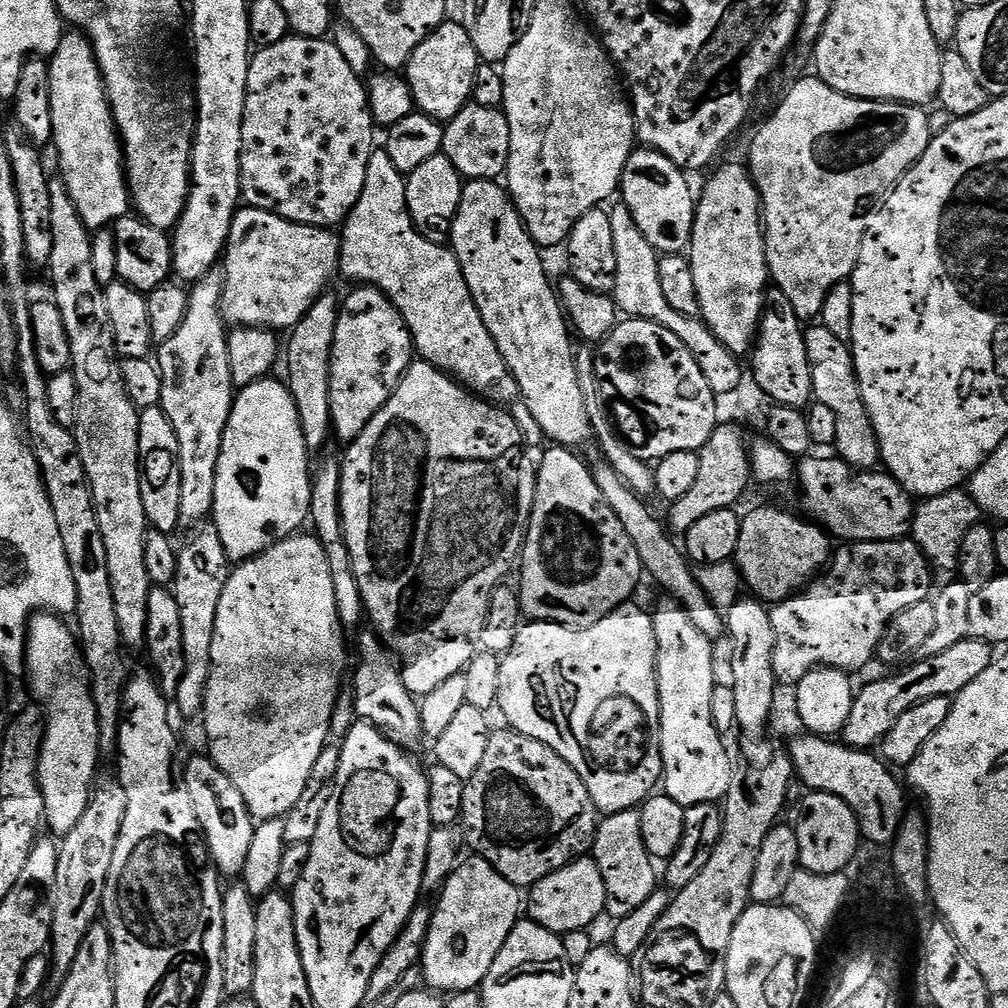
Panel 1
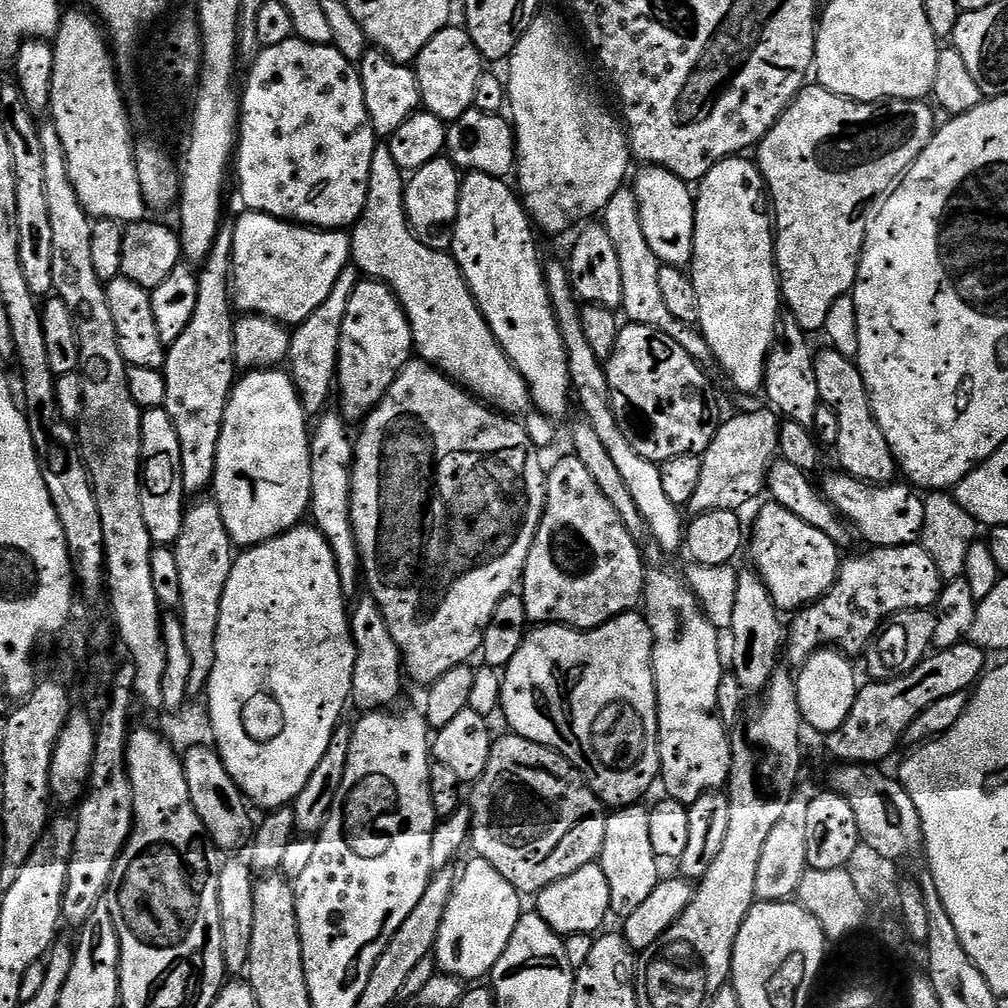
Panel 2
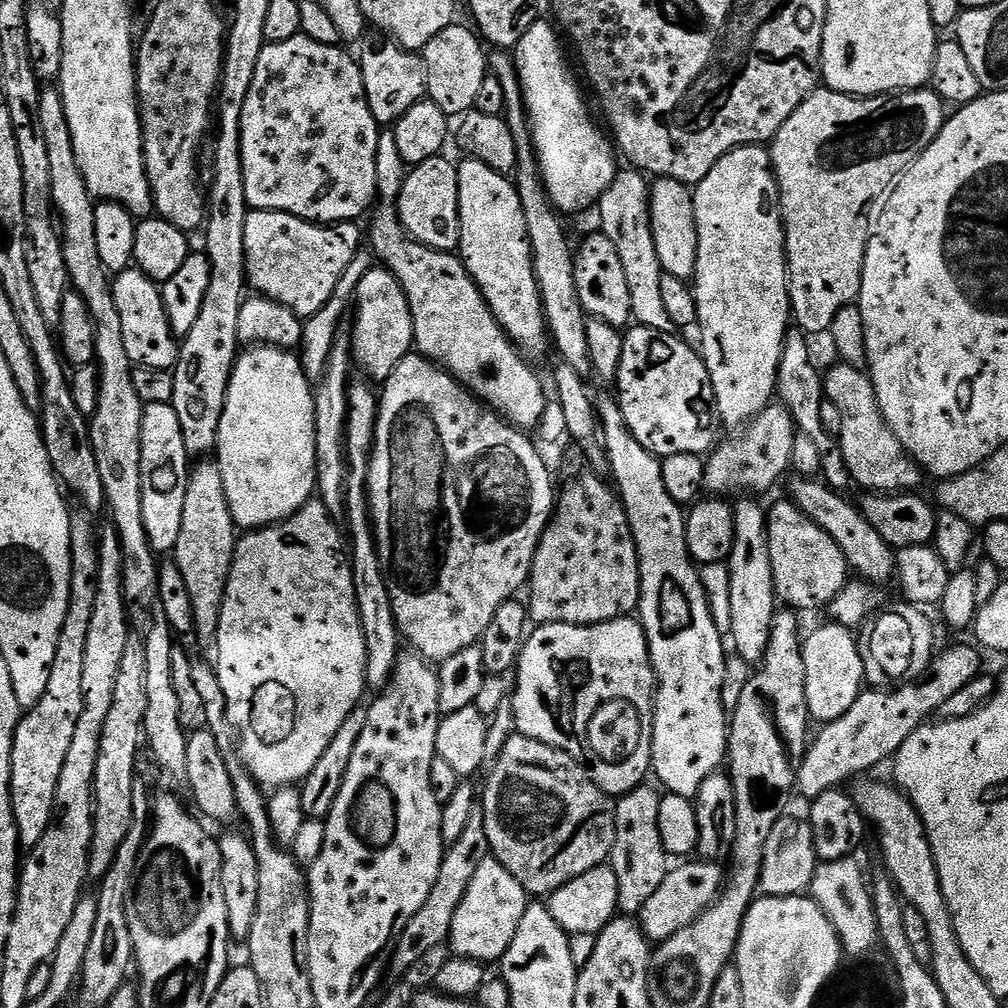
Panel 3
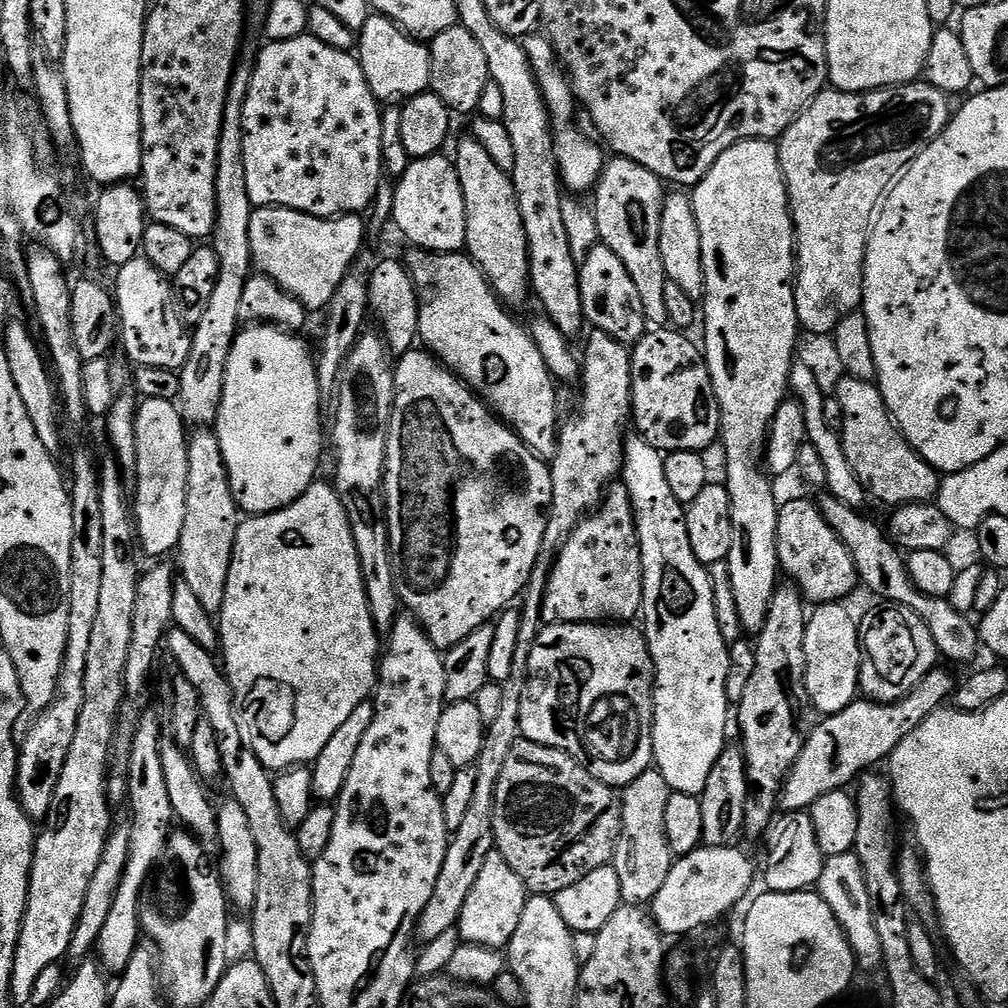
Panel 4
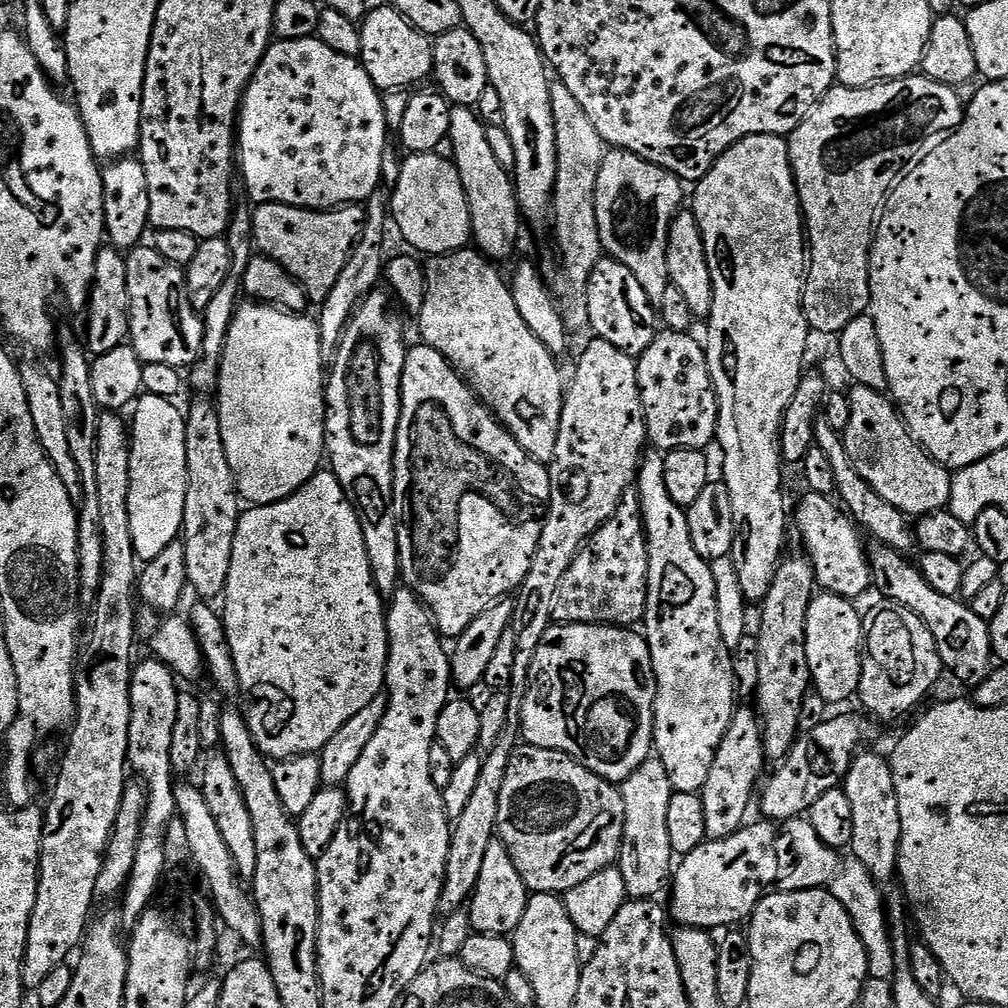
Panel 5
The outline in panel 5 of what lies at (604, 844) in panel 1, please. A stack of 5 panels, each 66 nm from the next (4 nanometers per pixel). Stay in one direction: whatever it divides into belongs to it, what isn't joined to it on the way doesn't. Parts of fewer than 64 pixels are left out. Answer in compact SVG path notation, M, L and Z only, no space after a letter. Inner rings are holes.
M649 758L619 785L626 806L624 841L620 847L618 867L622 882L633 900L651 900L669 887L674 875L674 853L670 846L670 834L666 830L666 813L670 811L673 786L666 766L658 758Z

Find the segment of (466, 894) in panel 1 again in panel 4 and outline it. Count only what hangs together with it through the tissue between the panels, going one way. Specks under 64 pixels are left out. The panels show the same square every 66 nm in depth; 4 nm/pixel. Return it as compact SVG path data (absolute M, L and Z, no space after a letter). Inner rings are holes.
M494 850L486 858L486 866L482 866L482 874L478 874L478 882L474 882L474 890L470 890L470 898L466 898L466 906L462 906L458 925L461 941L497 950L507 949L514 938L514 930L518 930L529 895L522 878L518 878L518 874L510 870L506 858Z

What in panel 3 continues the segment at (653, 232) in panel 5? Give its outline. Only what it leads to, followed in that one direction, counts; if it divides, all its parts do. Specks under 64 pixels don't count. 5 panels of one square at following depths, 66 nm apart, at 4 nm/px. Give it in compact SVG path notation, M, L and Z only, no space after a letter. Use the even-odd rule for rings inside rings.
M617 171L614 182L610 182L608 189L600 195L598 228L606 238L610 238L610 242L614 242L614 250L618 250L618 259L622 262L622 270L626 274L626 286L630 286L633 321L646 328L672 332L670 314L666 314L666 309L662 306L662 294L658 290L664 273L658 262L658 250L654 246L654 234L650 222L648 197L650 184L643 171L627 171Z

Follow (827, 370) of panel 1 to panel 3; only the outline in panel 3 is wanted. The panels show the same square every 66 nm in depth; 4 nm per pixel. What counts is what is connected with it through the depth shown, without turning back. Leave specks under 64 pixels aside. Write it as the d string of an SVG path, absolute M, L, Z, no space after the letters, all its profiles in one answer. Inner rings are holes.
M836 362L836 365L829 372L825 371L823 373L822 379L826 399L834 406L838 406L838 410L842 410L842 430L838 439L842 450L842 458L846 458L848 473L852 475L853 481L857 485L860 483L862 487L868 488L864 490L872 494L908 494L919 489L916 487L920 484L922 469L909 456L908 451L900 445L898 438L890 430L882 410L878 406L878 398L874 394L872 377L868 375L867 371L843 362Z

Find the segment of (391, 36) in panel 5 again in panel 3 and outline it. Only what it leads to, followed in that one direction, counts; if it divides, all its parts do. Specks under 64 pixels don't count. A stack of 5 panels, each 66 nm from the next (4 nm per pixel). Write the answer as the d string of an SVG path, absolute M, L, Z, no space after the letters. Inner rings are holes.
M376 32L369 33L361 41L360 47L362 52L358 55L358 63L371 114L381 127L391 127L411 106L425 99L427 95L423 57L419 53L403 49L394 40Z

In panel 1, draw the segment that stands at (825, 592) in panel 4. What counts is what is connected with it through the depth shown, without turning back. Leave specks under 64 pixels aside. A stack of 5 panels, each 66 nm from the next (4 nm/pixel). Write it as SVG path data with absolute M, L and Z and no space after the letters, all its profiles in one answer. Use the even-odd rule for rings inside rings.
M756 508L743 513L734 563L740 569L740 578L747 591L749 588L752 591L749 593L765 605L778 604L795 596L830 563L834 544L831 544L829 533L819 524L804 520L780 508Z

